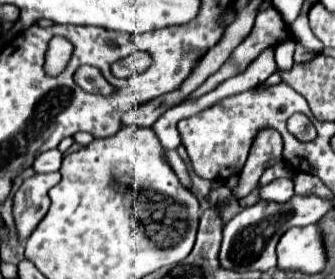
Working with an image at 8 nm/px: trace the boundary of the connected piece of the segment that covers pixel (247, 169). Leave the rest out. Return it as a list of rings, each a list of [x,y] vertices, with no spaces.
[[[273,129],[259,131],[259,135],[255,137],[255,143],[251,147],[249,159],[247,159],[243,171],[239,173],[239,183],[231,191],[231,197],[241,199],[241,197],[249,195],[257,187],[261,173],[273,163],[273,157],[281,157],[281,151],[283,151],[283,139],[277,131],[273,131]]]

